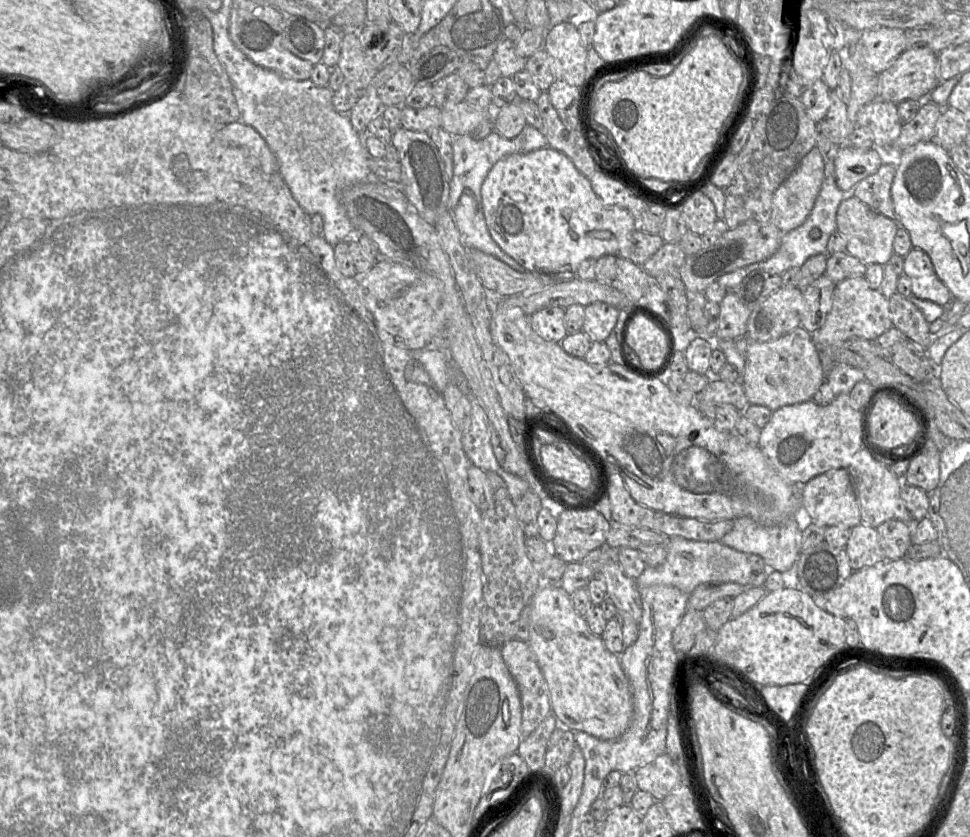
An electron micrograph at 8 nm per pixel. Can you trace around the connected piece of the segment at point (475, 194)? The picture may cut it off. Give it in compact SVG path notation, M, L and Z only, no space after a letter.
M526 125L521 133L512 139L504 138L494 131L483 139L475 139L471 135L453 136L453 177L451 180L450 211L454 217L456 226L462 236L463 241L468 246L493 255L507 264L507 262L502 259L501 248L492 239L487 228L485 217L481 209L481 186L491 168L500 159L513 154L523 154L545 148L547 147L547 139L542 132L530 125Z

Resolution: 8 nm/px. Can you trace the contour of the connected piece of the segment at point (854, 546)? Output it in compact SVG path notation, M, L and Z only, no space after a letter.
M863 523L851 528L849 540L844 549L853 571L862 570L886 560L876 529Z

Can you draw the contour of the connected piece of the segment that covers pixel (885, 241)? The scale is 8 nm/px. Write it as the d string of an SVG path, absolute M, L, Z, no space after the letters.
M848 195L836 214L837 232L845 239L846 253L868 264L886 265L895 255L893 242L900 224L881 215L853 195Z

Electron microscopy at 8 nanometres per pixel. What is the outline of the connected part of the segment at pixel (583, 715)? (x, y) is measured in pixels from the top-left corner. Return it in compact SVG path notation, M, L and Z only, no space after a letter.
M544 582L530 600L528 644L549 690L552 712L572 731L615 740L629 727L634 706L619 655L610 652L573 608L571 594L556 582Z

